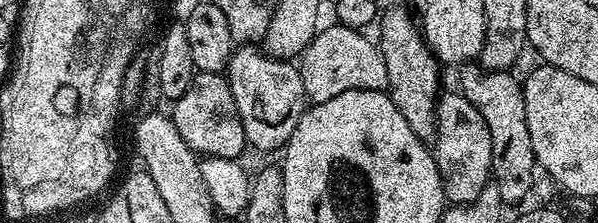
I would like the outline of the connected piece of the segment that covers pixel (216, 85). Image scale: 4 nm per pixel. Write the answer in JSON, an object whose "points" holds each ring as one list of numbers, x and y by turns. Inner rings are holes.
{"points":[[200,71,195,74,192,85,184,97,173,100,172,118,178,135,202,157,238,159,248,144,240,113,236,109,236,97,232,97,229,78,217,71]]}

